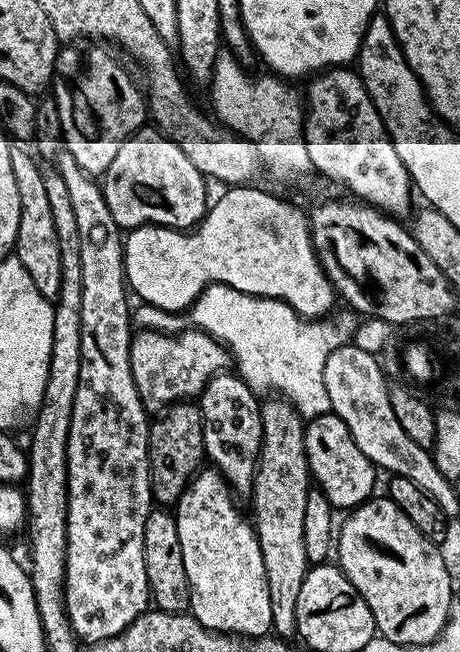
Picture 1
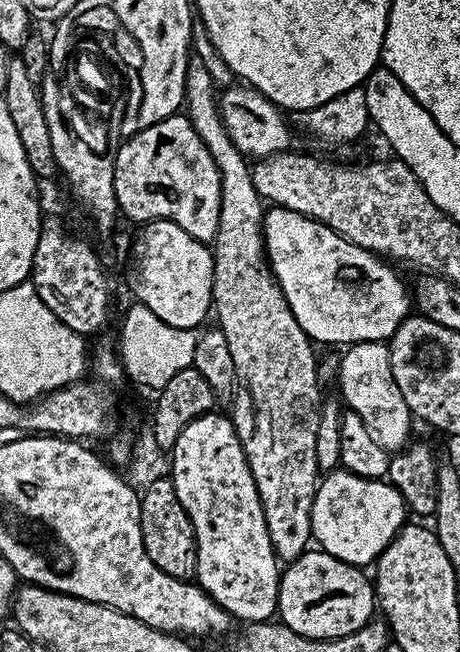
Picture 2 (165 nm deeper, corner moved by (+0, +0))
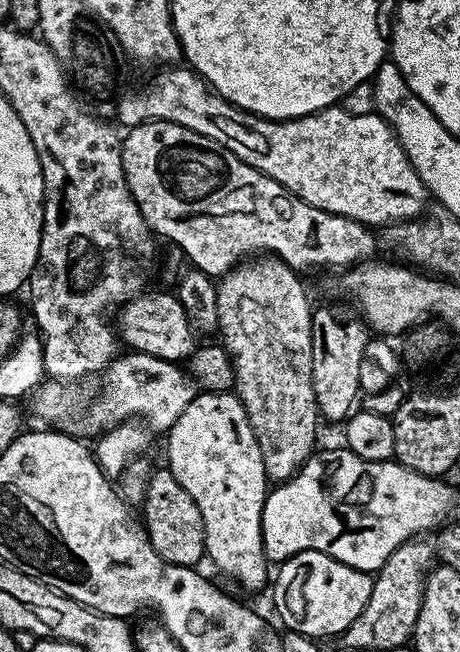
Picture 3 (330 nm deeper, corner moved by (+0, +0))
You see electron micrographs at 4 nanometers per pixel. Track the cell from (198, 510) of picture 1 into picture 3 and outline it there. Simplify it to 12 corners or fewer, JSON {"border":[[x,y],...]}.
{"border":[[201,391],[166,433],[207,559],[270,580],[270,481],[235,391]]}

